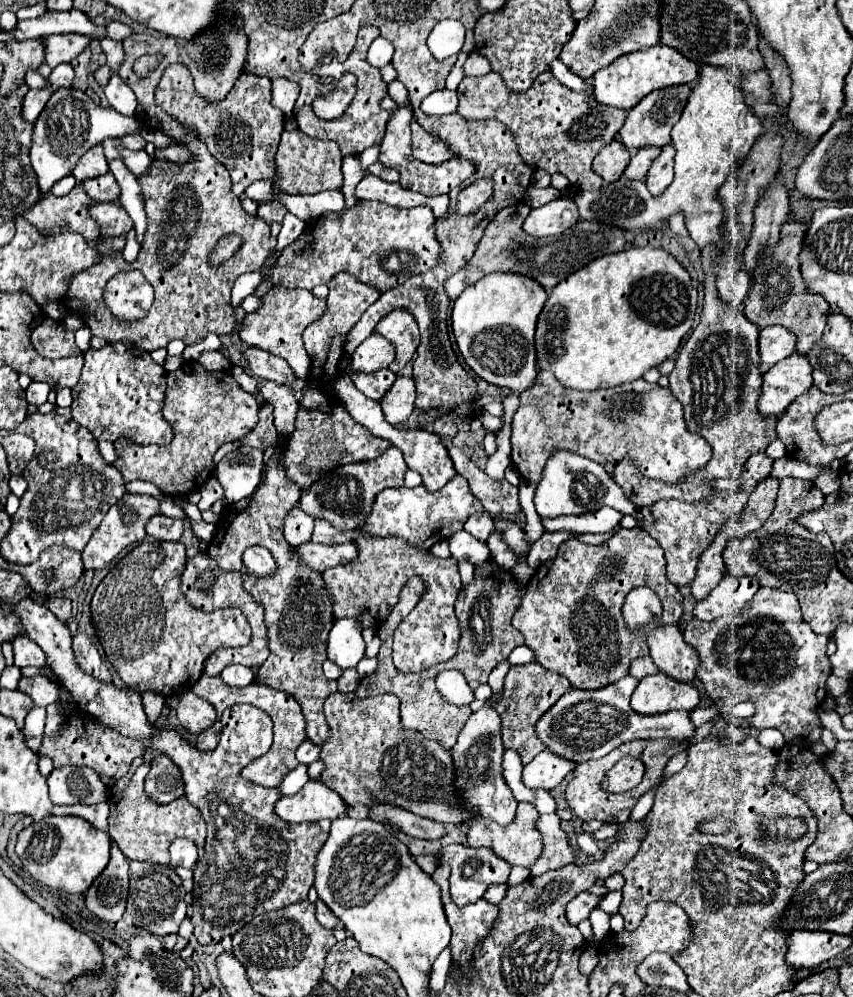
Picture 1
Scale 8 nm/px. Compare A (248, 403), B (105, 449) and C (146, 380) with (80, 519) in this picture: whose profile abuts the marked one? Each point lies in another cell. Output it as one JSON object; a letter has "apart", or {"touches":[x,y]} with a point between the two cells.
{"A":{"touches":[120,472]},"B":{"touches":[102,455]},"C":{"touches":[82,426]}}

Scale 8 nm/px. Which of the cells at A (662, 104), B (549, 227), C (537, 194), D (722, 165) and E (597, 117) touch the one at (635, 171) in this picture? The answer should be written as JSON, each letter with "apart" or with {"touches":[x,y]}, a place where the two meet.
{"A":{"touches":[647,146]},"B":"apart","C":"apart","D":{"touches":[632,179]},"E":"apart"}

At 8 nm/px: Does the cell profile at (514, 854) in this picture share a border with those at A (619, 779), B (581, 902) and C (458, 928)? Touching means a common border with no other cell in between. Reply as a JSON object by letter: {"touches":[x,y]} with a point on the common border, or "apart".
{"A":"apart","B":"apart","C":"apart"}

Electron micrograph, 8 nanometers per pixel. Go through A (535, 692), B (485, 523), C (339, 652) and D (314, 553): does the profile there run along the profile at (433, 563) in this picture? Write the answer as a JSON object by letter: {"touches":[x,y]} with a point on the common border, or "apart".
{"A":"apart","B":"apart","C":{"touches":[352,617]},"D":{"touches":[346,563]}}

